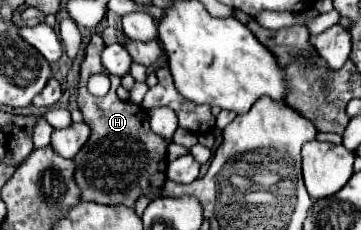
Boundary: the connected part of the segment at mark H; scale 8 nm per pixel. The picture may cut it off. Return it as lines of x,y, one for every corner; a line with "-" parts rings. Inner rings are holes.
94,34
86,48
86,56
80,68
78,106
92,134
86,146
74,158
76,160
76,184
82,190
82,200
96,202
96,204
124,204
128,208
134,208
138,196
142,194
160,196
164,180
166,180
168,142
150,130
150,124
146,118
148,114
144,112
144,108
132,102
124,102
116,96
114,84
120,84
120,78
106,74
106,68
102,66
100,54
104,46
106,44
102,36
-
92,74
106,74
112,80
110,92
106,96
96,98
86,90
86,80

